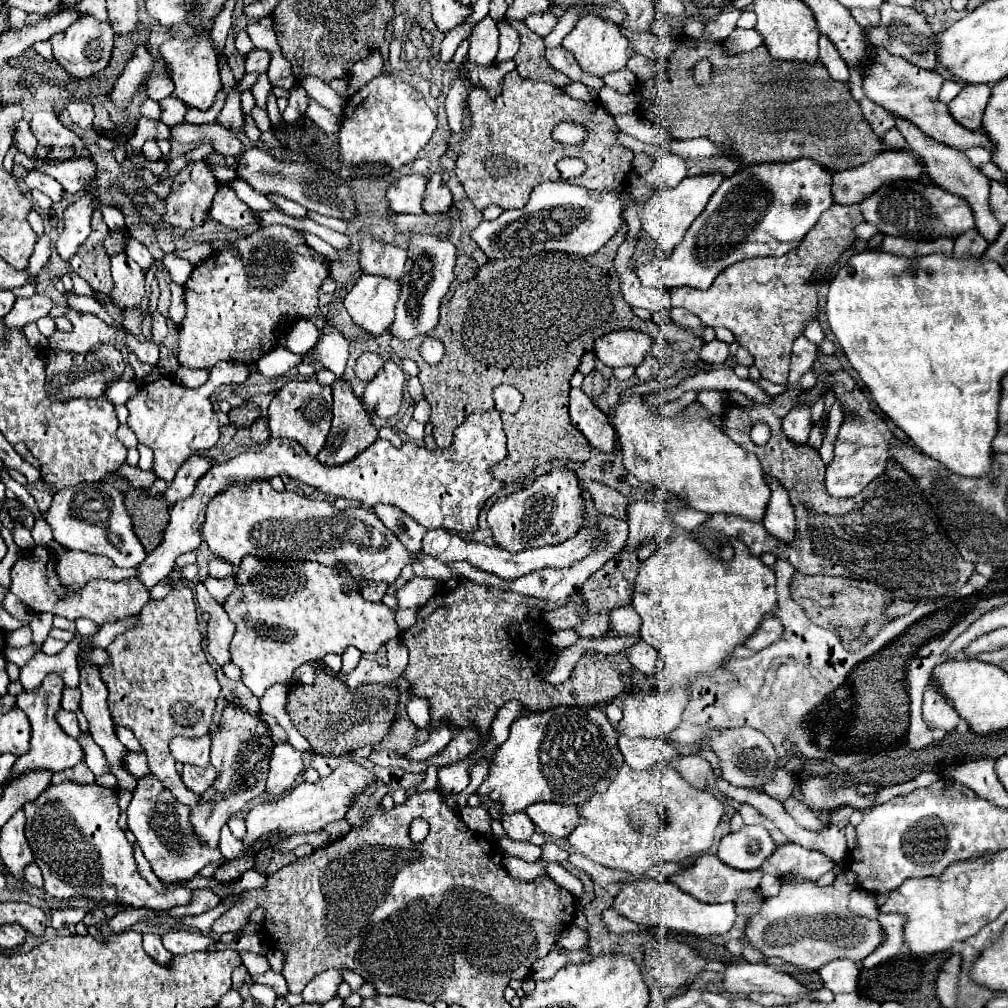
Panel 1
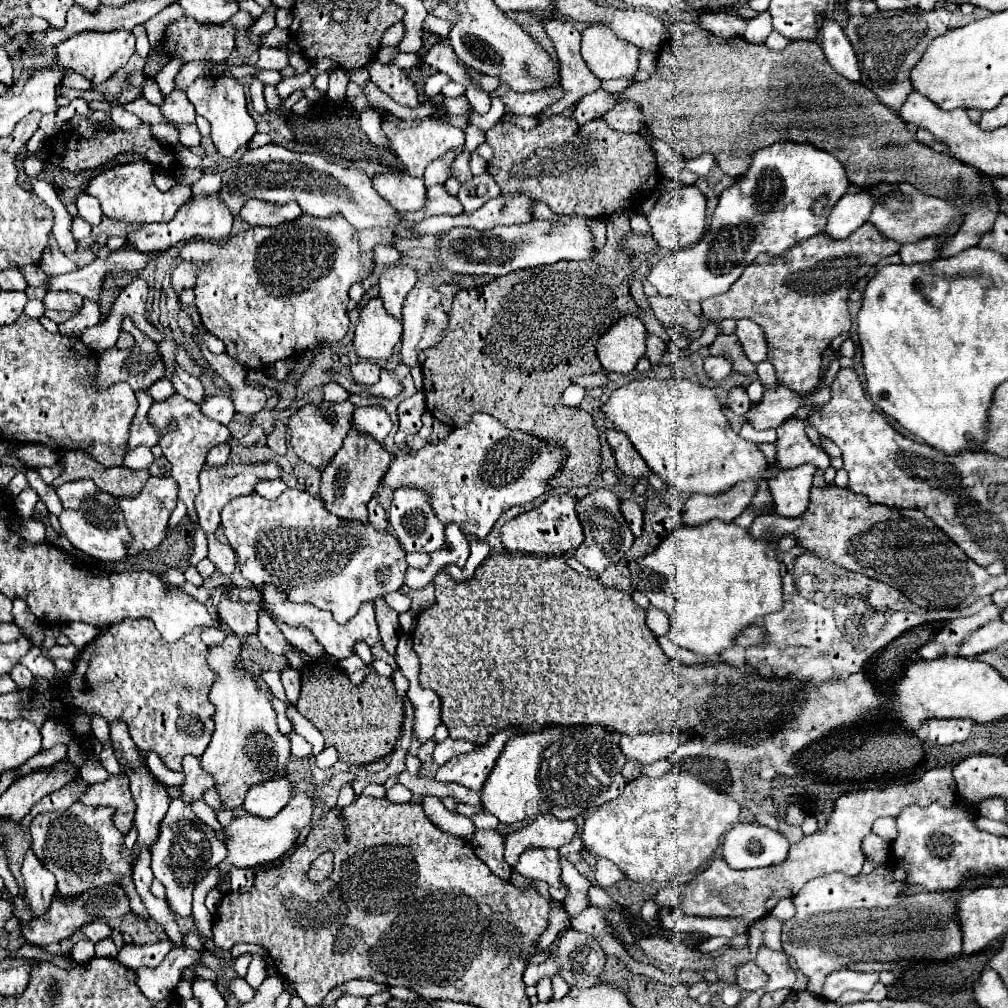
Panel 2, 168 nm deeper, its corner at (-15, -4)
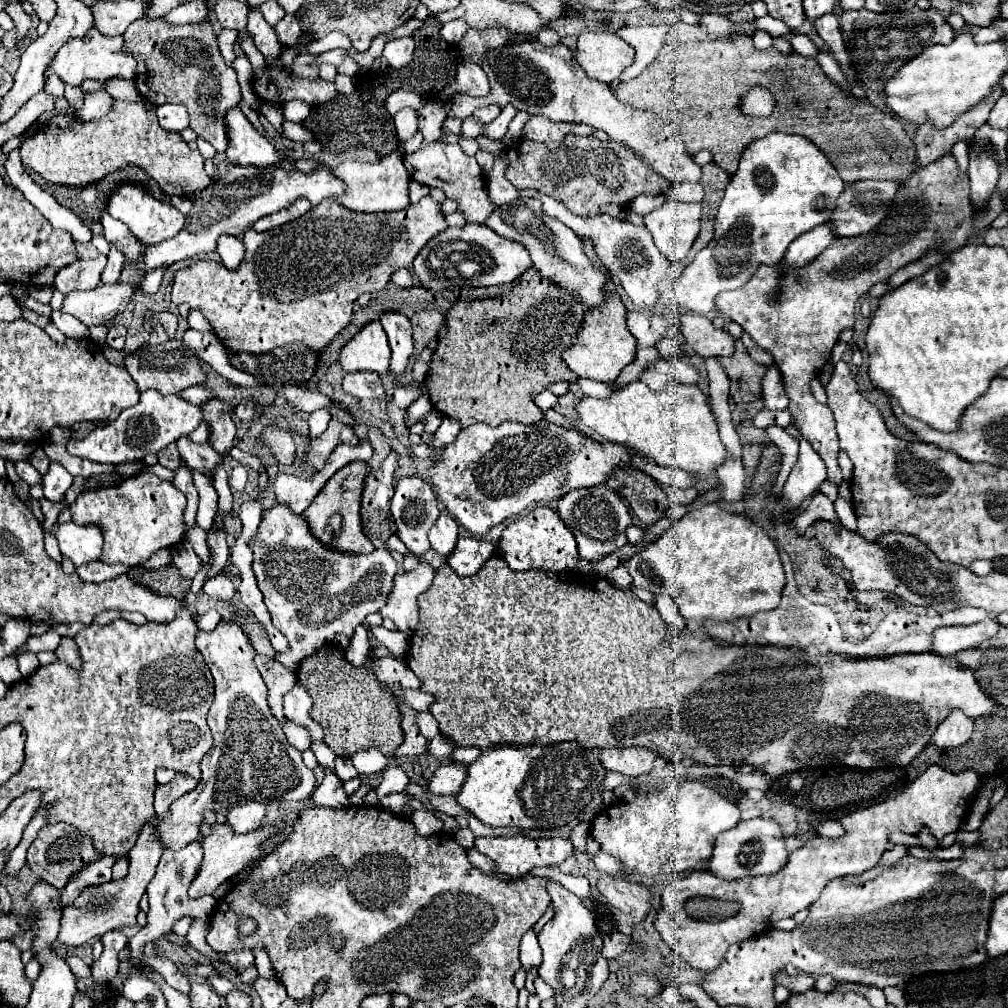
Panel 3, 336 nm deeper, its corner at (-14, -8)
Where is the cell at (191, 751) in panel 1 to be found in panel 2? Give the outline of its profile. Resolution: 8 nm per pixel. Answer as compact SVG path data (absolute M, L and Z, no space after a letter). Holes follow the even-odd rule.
M186 755L182 759L182 773L184 773L184 781L180 783L180 799L190 805L196 799L202 799L202 795L212 789L212 779L210 775L206 775L200 767L200 761L192 755Z

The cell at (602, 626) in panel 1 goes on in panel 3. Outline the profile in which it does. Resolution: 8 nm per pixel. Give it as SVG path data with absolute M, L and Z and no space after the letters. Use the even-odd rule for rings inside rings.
M493 555L475 575L469 577L459 577L447 563L443 567L437 569L437 577L431 583L431 587L419 595L419 623L415 633L411 635L411 649L409 649L409 667L417 673L417 677L421 679L421 691L431 693L437 697L435 705L431 705L431 715L439 721L439 731L443 737L453 739L459 747L479 747L479 749L489 749L489 747L497 747L497 745L549 745L549 743L559 743L559 741L579 741L583 747L587 749L595 749L595 747L647 747L647 749L657 749L657 753L669 761L681 761L681 759L693 759L697 763L705 763L705 765L751 765L753 769L761 769L761 765L765 767L765 773L777 777L789 771L799 771L799 769L809 769L809 767L823 767L823 765L847 765L847 767L857 767L857 769L875 769L875 767L905 767L911 763L911 759L921 753L921 749L927 745L927 741L931 739L933 729L953 711L953 709L961 709L967 717L977 719L977 717L985 717L991 715L999 709L999 705L987 697L987 693L983 693L981 685L975 681L975 675L969 667L963 667L961 663L957 663L953 657L941 657L937 653L909 653L909 655L891 655L891 657L869 657L869 659L851 659L851 657L841 657L841 655L809 655L807 651L799 651L799 649L781 649L781 647L771 647L771 645L703 645L703 633L691 633L691 631L683 631L683 637L675 643L667 643L667 627L661 621L659 613L655 607L643 603L639 597L635 597L629 591L621 591L615 589L607 579L603 577L589 577L577 571L565 571L565 573L543 573L543 571L511 571L509 565Z

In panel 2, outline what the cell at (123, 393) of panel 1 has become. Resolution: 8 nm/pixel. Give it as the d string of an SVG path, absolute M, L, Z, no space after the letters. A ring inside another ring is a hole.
M166 377L166 379L158 381L156 385L152 385L152 387L148 389L148 393L150 393L150 395L156 399L156 401L164 401L164 399L172 397L172 395L176 393L176 389L174 389L172 381L168 381L168 377Z

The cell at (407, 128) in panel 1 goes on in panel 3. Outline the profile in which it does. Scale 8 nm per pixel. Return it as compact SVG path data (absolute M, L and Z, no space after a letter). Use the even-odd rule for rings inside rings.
M433 141L433 143L423 143L421 149L415 153L405 155L405 169L409 171L409 177L413 181L421 181L429 187L441 187L447 197L459 201L459 209L467 215L469 223L483 223L489 217L489 213L495 209L495 205L489 203L487 197L487 183L481 167L477 165L475 157L469 157L463 153L459 143L443 143L443 141Z

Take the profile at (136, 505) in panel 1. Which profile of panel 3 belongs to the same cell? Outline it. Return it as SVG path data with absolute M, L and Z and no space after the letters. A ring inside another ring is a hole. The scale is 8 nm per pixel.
M171 563L159 569L145 569L145 567L131 567L127 573L133 581L141 581L149 589L159 589L159 593L175 593L175 597L183 599L183 595L191 587L191 579L181 577L179 569Z

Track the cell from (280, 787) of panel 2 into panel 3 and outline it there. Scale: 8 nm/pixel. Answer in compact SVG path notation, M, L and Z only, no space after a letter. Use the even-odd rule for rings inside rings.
M247 803L233 807L227 815L227 823L233 827L235 833L247 833L261 825L267 813L267 803Z

